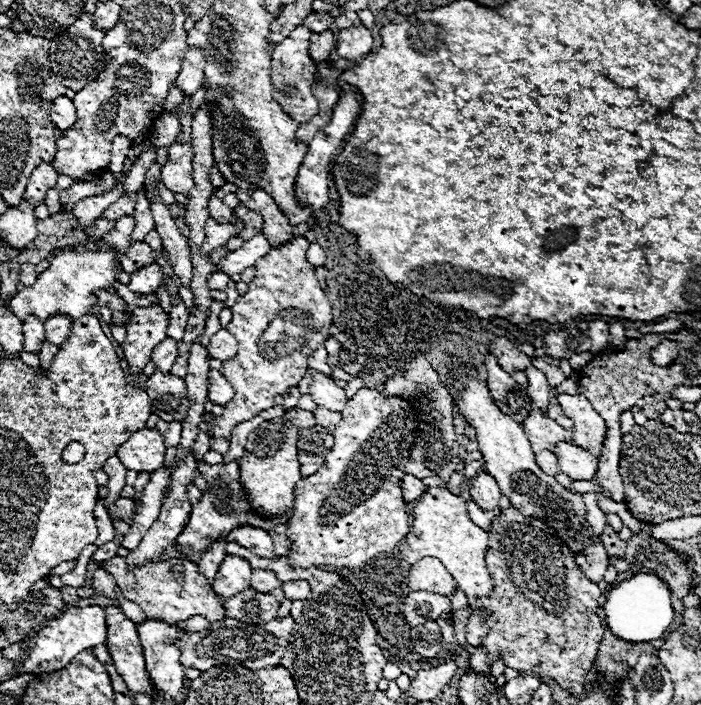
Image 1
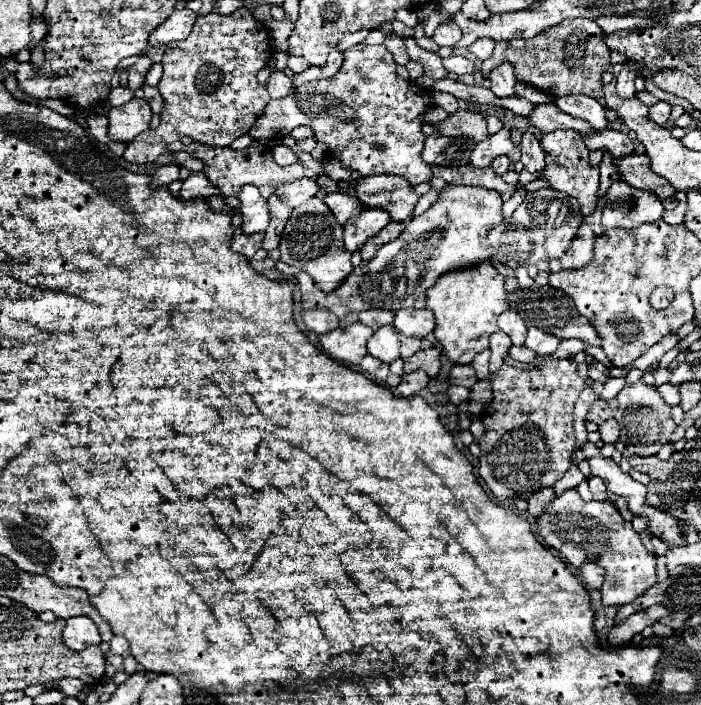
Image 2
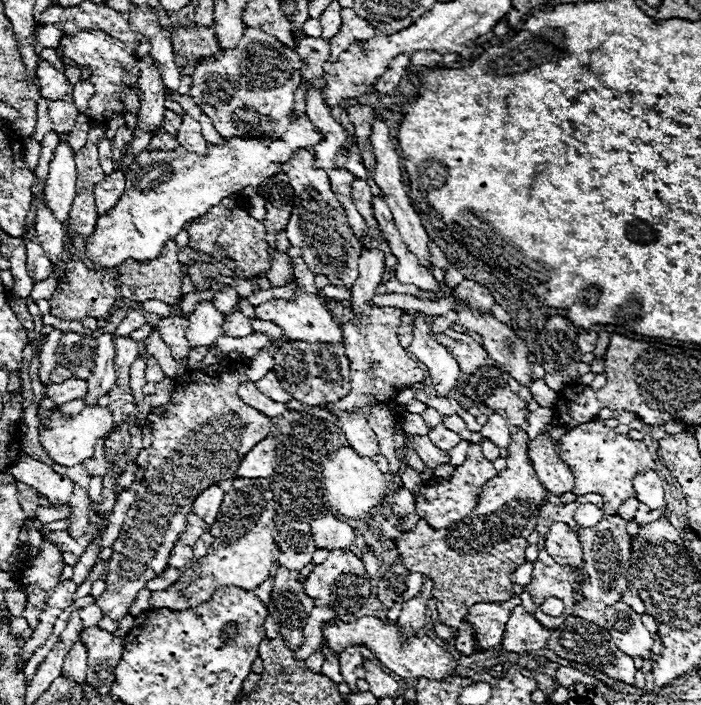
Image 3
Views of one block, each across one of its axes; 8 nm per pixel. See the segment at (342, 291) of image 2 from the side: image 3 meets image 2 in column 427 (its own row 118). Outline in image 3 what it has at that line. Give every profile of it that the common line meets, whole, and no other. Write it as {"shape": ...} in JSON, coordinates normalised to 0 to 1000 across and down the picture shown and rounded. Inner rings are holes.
{"shape":[[[351,40],[340,68],[280,91],[271,125],[274,142],[300,165],[317,193],[399,196],[414,179],[419,133],[428,122],[428,79],[405,68],[379,45]]]}

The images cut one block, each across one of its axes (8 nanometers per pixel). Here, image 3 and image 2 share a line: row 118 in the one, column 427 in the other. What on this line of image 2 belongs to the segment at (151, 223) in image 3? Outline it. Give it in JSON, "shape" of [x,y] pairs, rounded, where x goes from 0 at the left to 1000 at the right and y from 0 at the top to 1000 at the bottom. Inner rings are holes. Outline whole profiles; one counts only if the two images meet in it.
{"shape":[[[699,369],[636,386],[608,414],[608,437],[622,448],[619,477],[628,482],[631,496],[636,496],[636,505],[650,516],[670,516],[682,499],[696,494],[699,474],[710,468],[708,454],[725,437],[719,394]]]}

